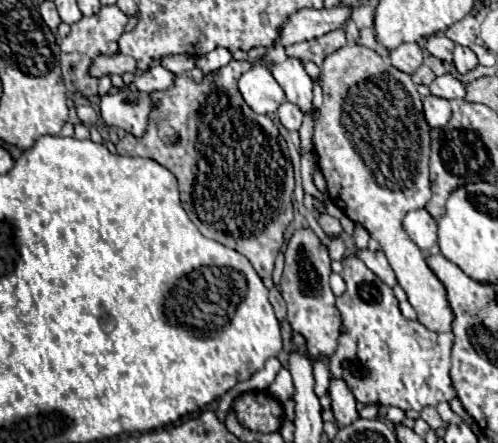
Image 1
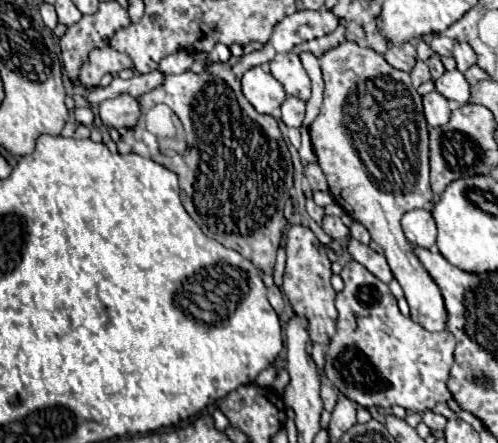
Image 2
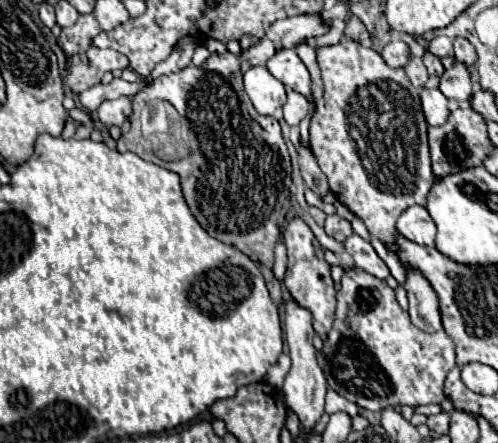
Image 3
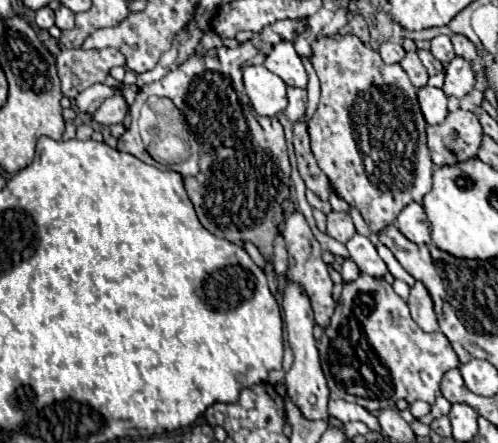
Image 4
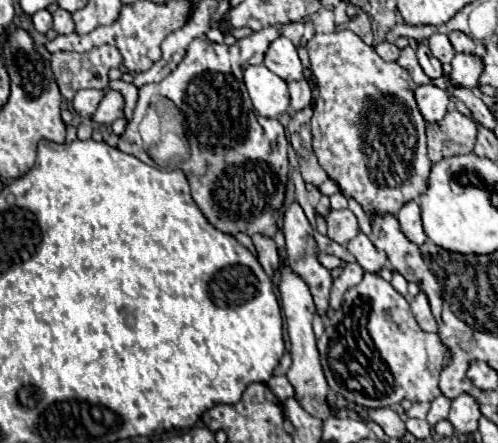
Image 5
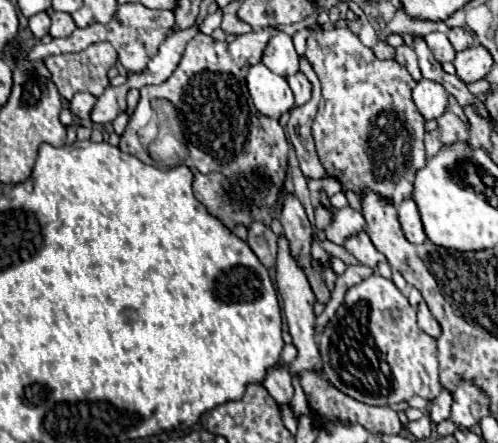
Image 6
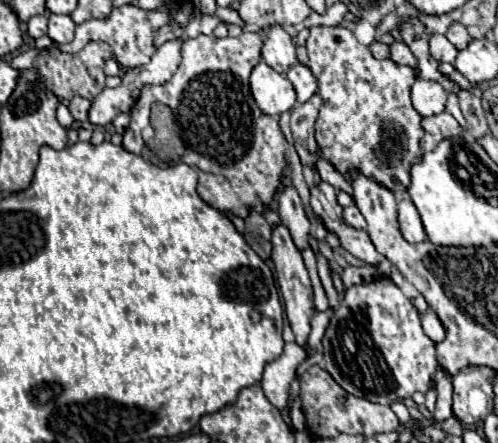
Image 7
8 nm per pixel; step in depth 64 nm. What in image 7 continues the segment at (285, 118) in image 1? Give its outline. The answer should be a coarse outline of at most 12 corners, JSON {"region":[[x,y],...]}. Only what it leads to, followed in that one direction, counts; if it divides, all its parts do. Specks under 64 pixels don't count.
{"region":[[296,62],[288,72],[298,102],[318,92],[312,70]]}

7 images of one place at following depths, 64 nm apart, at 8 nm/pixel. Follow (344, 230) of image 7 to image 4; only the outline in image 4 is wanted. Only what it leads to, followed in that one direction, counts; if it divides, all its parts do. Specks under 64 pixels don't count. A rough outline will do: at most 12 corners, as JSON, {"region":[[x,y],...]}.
{"region":[[356,234],[348,240],[350,258],[370,276],[388,272],[374,244]]}

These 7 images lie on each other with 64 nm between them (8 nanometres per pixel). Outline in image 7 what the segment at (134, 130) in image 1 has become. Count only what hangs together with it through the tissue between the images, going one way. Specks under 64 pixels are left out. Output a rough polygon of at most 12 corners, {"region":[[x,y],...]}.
{"region":[[104,88],[88,110],[96,126],[130,112],[130,88]]}

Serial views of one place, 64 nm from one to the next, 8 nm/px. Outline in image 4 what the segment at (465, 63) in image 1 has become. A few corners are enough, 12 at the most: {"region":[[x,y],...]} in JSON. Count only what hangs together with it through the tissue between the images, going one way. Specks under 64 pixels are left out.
{"region":[[452,34],[454,50],[466,60],[474,60],[478,50],[466,36]]}

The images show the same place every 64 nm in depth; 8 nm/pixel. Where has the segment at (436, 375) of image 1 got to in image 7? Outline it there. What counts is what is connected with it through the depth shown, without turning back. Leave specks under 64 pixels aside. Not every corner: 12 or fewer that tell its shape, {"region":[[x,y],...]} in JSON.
{"region":[[390,278],[346,290],[322,340],[350,394],[426,392],[436,344]]}

